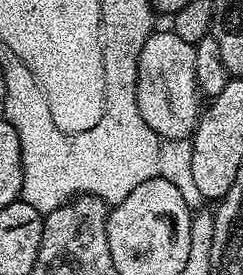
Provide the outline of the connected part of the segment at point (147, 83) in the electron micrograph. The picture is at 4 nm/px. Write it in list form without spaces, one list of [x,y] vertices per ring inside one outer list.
[[[157,29],[142,44],[142,56],[138,58],[138,110],[142,112],[142,120],[150,124],[150,128],[162,140],[169,138],[188,138],[196,129],[197,121],[202,113],[202,95],[196,79],[196,47],[191,42],[182,40],[182,36],[173,34],[171,29]]]

